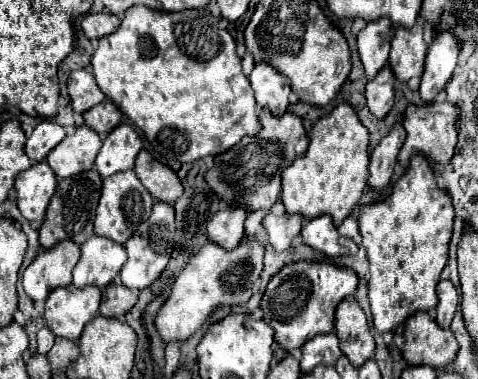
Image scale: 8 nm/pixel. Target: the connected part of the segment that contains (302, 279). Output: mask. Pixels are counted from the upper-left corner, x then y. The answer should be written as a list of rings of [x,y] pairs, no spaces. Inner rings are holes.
[[[291,262],[279,270],[263,294],[263,320],[275,330],[275,342],[285,352],[299,350],[307,340],[319,334],[331,334],[335,328],[335,308],[357,288],[357,274],[351,268],[339,268],[327,262]]]

